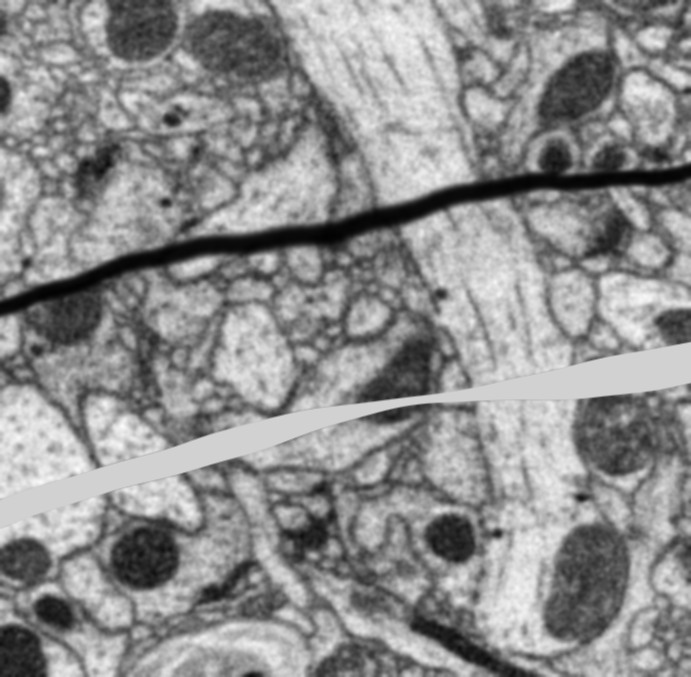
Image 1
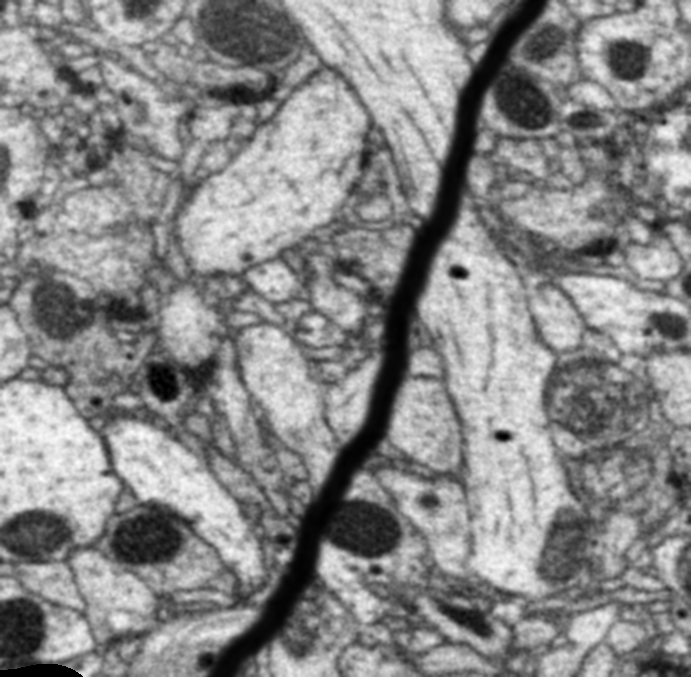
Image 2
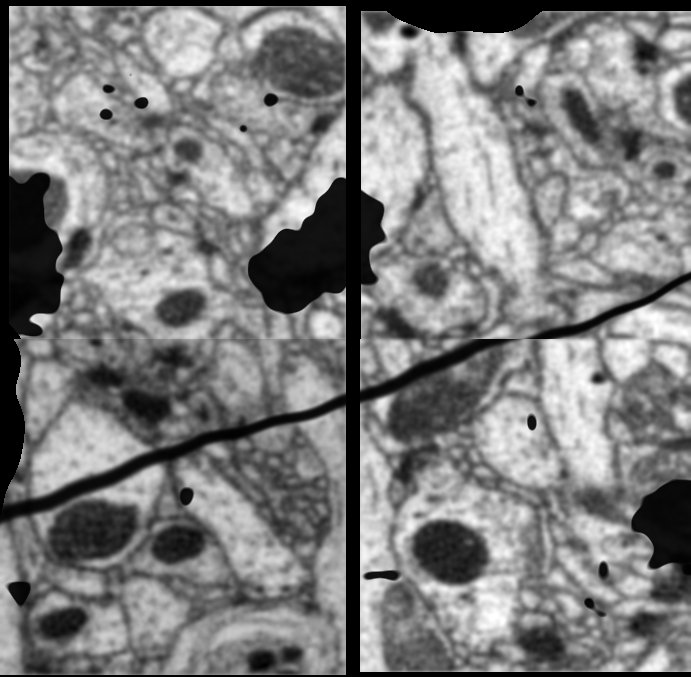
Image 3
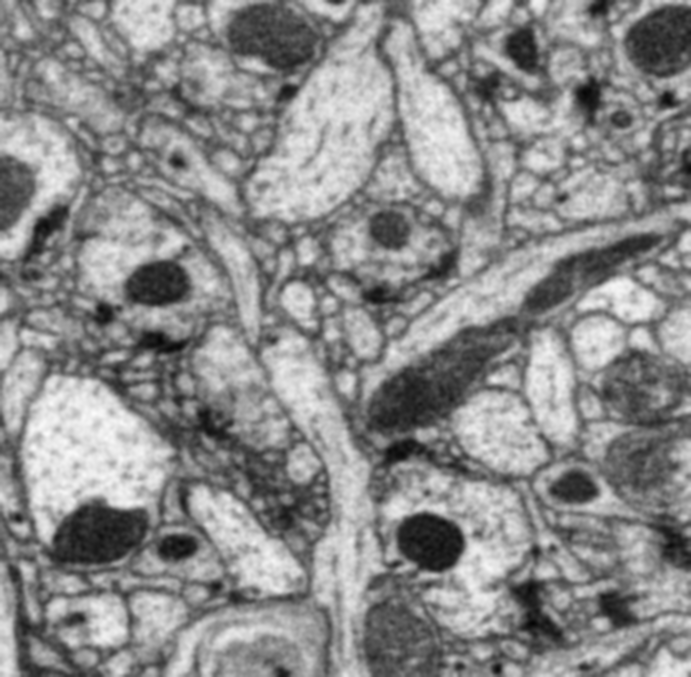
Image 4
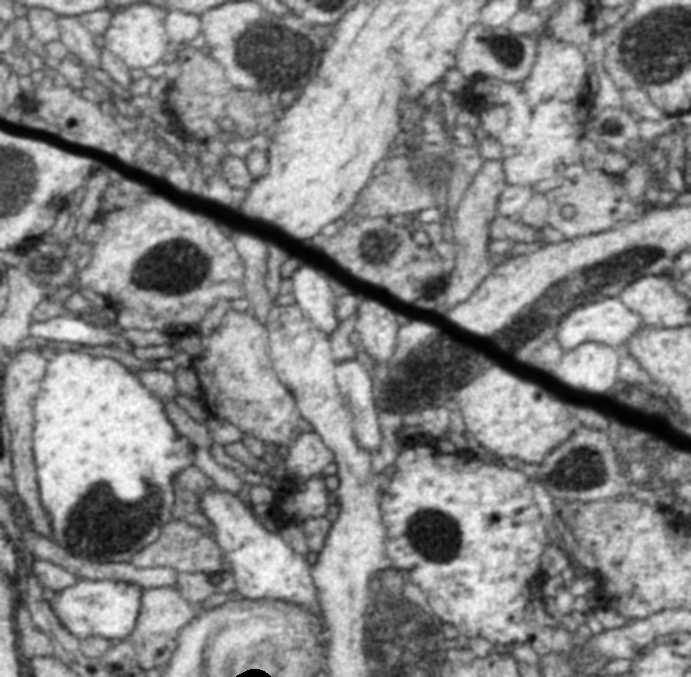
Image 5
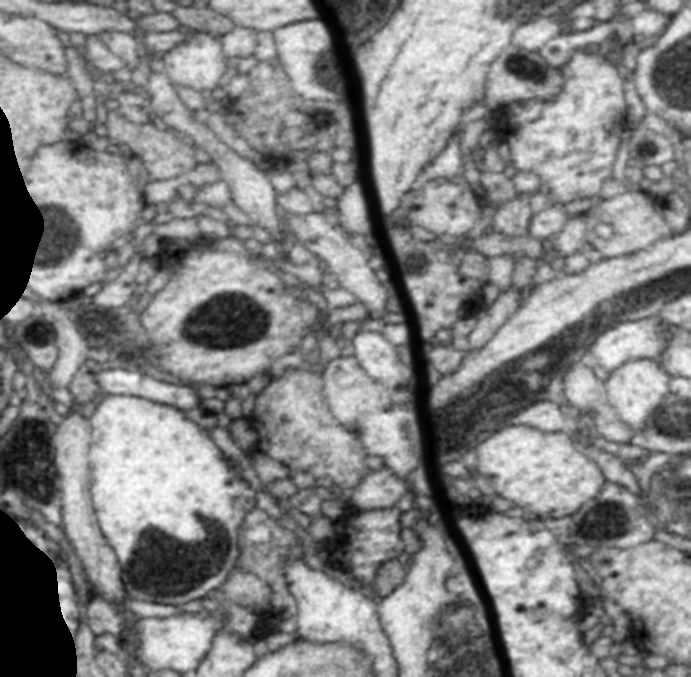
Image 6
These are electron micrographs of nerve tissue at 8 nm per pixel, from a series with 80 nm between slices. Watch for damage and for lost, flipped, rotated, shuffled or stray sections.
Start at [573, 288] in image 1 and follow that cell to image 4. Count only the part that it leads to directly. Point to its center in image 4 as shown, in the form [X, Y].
[596, 340]

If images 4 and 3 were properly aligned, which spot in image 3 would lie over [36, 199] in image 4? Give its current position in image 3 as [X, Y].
[66, 219]

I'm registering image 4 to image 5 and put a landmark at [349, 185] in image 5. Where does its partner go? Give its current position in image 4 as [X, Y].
[357, 167]

